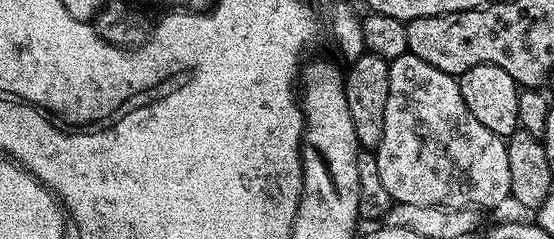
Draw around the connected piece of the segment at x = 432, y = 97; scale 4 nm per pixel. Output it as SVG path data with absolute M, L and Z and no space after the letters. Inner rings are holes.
M410 52L403 53L398 59L394 59L388 66L390 71L390 95L386 99L386 127L382 135L382 143L374 151L378 163L378 175L382 175L382 184L386 191L390 191L395 203L414 203L414 207L446 207L447 209L496 209L505 200L509 200L510 170L507 158L507 147L505 138L494 135L490 127L482 127L474 115L470 115L470 107L466 107L466 99L462 99L459 80L453 74L446 71L438 71L438 67L430 67L430 63L422 63Z

